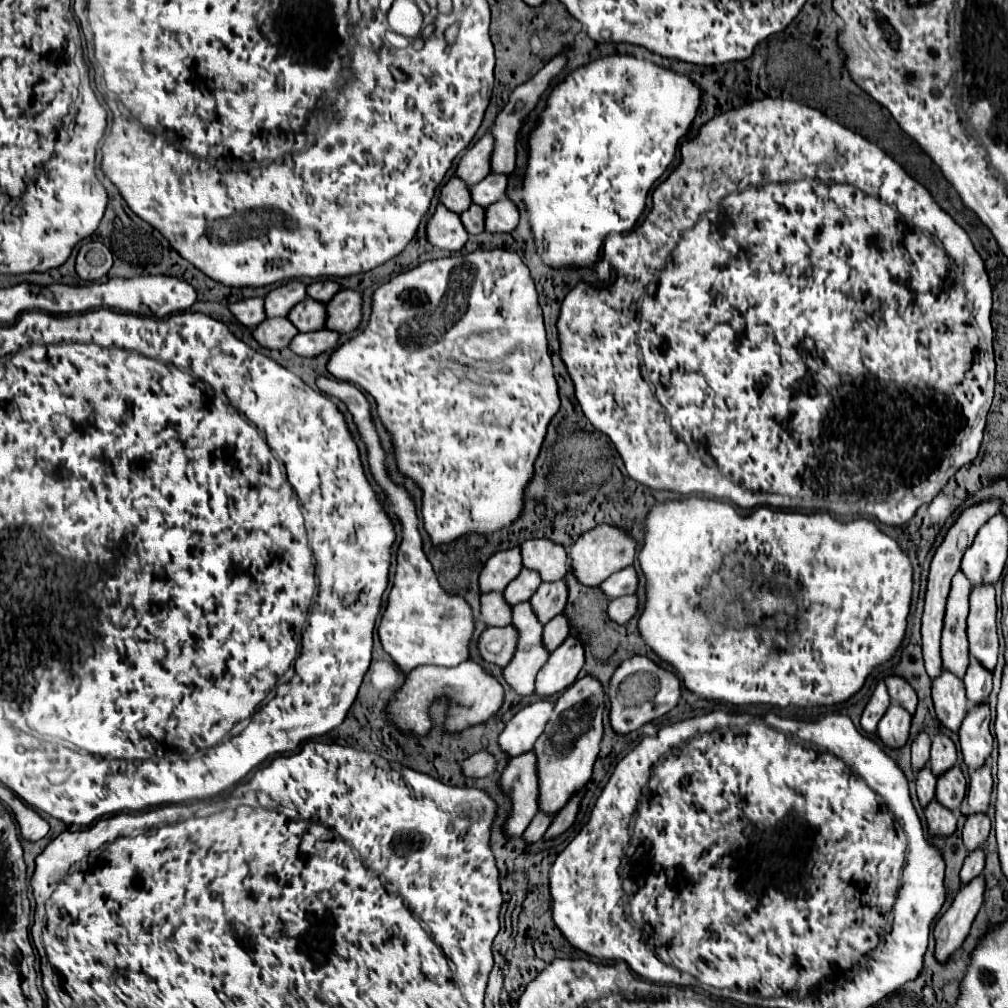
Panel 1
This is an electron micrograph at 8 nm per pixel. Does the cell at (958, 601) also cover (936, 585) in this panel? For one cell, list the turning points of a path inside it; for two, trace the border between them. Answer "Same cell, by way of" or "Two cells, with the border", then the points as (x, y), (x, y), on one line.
Two cells, with the border (942, 666), (942, 657), (940, 654), (940, 638), (942, 635), (944, 625), (946, 602), (950, 593), (952, 578), (957, 574), (957, 571), (960, 568)

